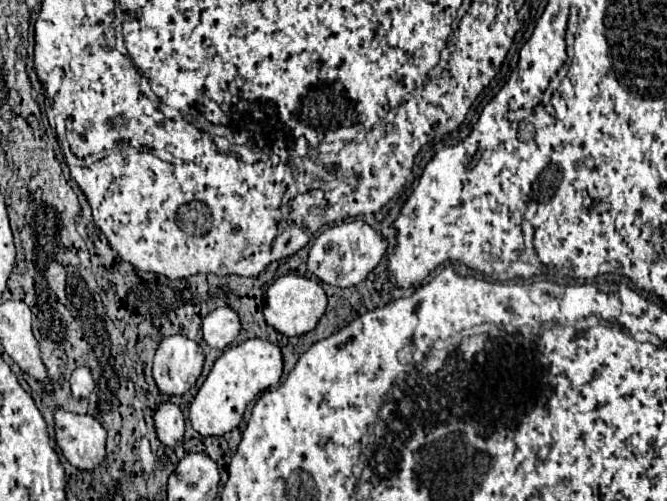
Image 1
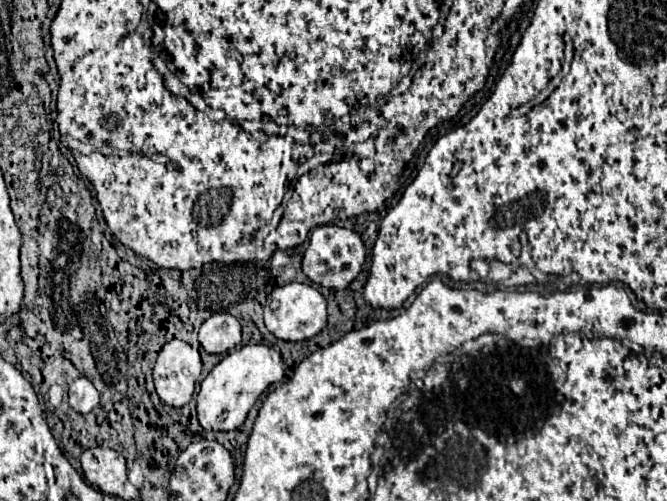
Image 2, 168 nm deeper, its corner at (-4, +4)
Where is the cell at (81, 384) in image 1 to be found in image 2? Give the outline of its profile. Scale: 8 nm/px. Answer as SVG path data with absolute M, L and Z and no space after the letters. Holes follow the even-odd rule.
M78 377L70 383L70 405L78 413L88 413L98 405L98 391L90 379Z

